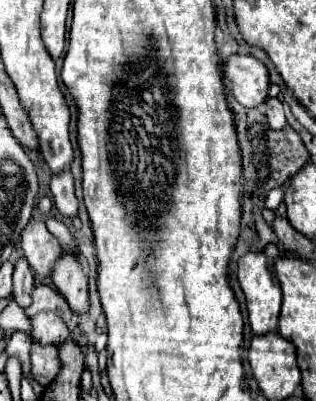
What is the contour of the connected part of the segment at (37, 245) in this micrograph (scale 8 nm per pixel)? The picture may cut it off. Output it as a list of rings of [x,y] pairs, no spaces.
[[[31,219],[21,231],[21,249],[37,275],[49,275],[53,263],[61,257],[59,241],[47,231],[41,219]]]

